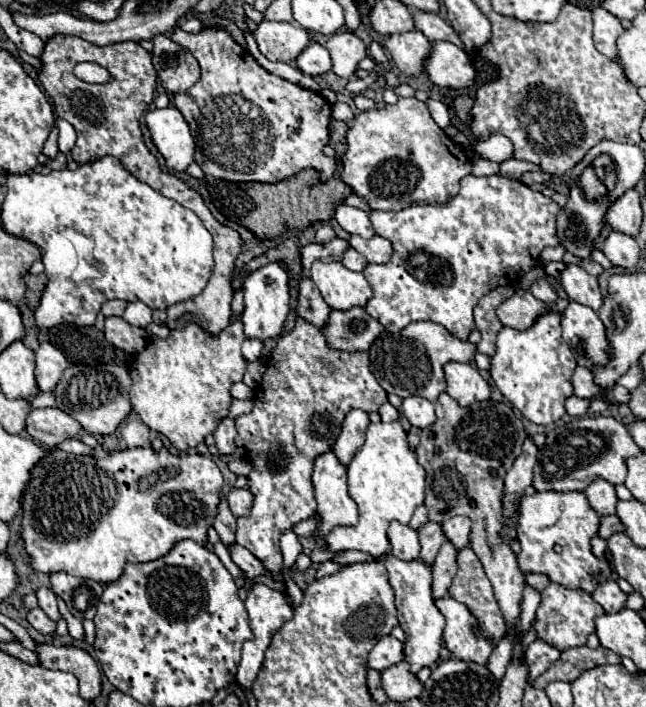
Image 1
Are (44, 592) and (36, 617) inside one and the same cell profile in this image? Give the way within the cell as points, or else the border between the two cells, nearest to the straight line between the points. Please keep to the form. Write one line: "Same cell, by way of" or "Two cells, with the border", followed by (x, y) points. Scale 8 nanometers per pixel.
Two cells, with the border (38, 606), (45, 612), (45, 615), (47, 615), (47, 617), (49, 617), (51, 621), (56, 622)

